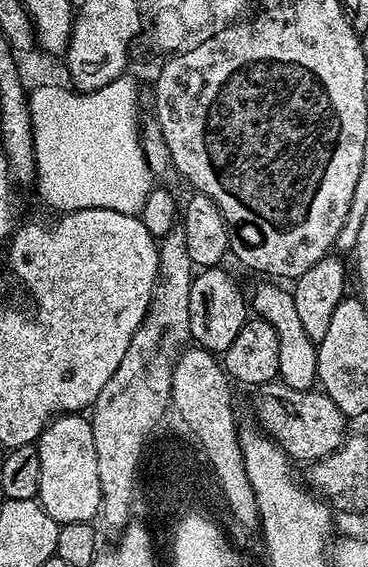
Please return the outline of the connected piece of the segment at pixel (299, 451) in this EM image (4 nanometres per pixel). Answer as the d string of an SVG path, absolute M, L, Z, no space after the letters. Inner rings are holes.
M273 382L259 385L257 392L260 392L256 396L256 412L260 415L259 427L283 450L285 456L296 462L299 460L315 462L326 458L334 450L338 450L338 446L343 442L346 435L346 429L344 429L346 417L344 412L338 410L338 406L323 390L303 392L302 390L294 390L285 384Z

